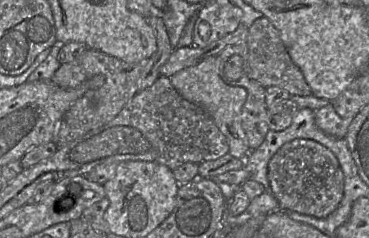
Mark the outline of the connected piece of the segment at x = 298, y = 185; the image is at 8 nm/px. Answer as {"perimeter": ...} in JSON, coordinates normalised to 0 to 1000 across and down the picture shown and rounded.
{"perimeter":[[[799,584],[770,605],[732,668],[726,756],[764,882],[881,916],[921,861],[935,744],[897,630],[843,584]]]}

